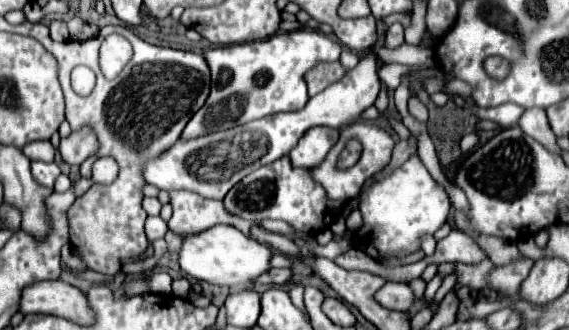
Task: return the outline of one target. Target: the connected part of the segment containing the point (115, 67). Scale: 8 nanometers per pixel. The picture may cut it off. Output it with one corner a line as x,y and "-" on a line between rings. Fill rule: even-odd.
117,34
107,36
99,48
99,66
105,78
109,80
117,78
117,74
125,68
131,56
133,56
131,44
123,36

